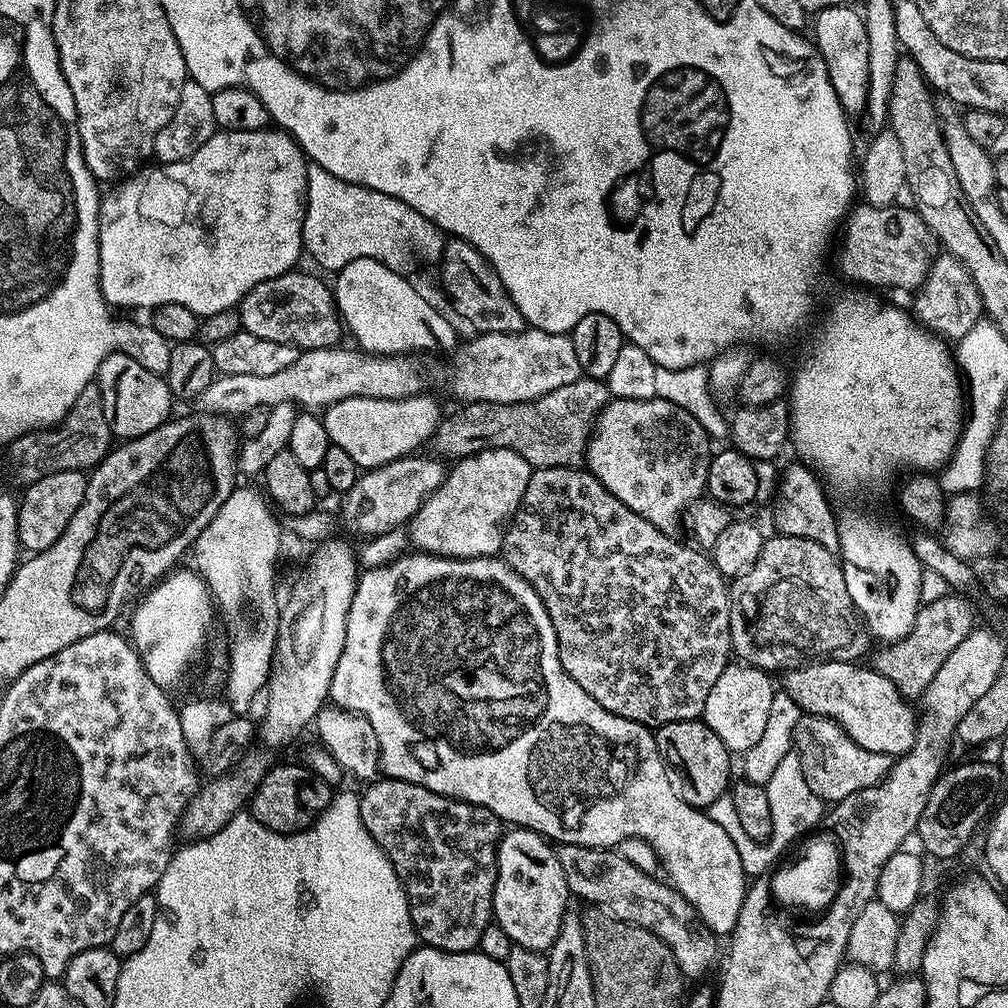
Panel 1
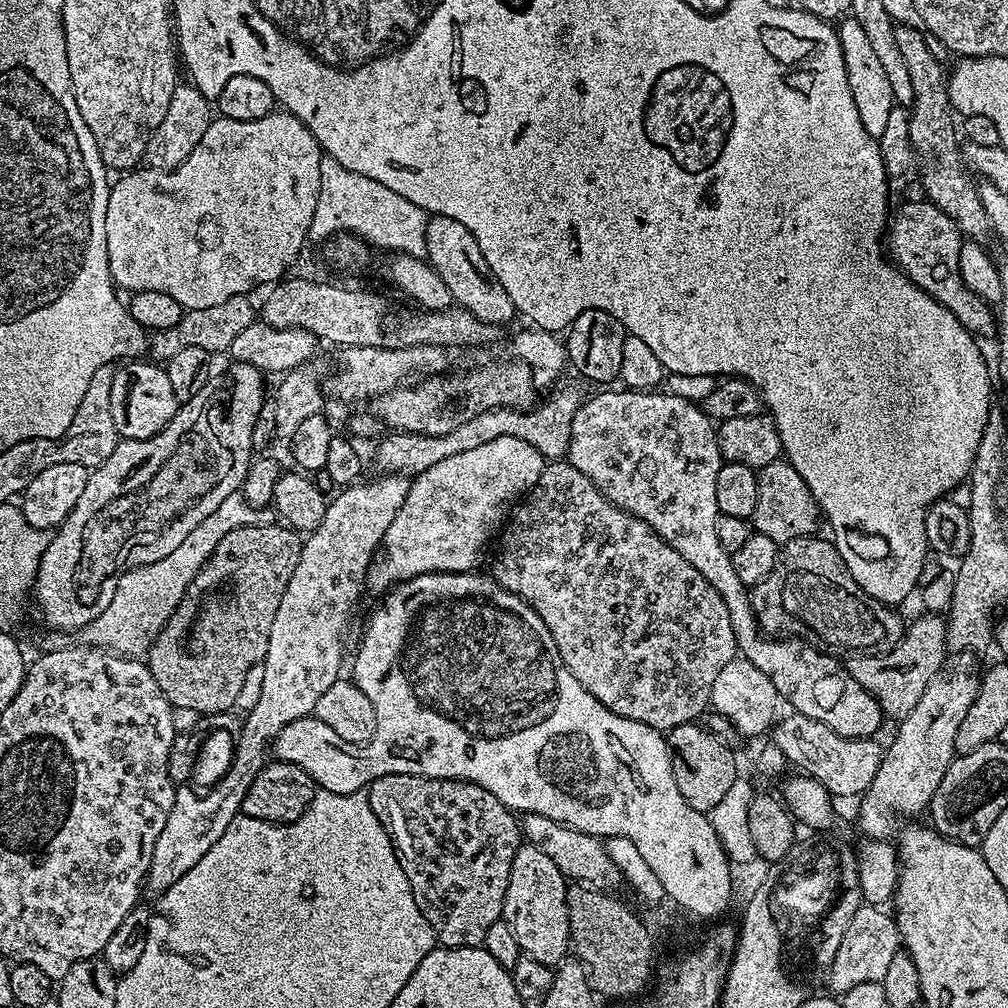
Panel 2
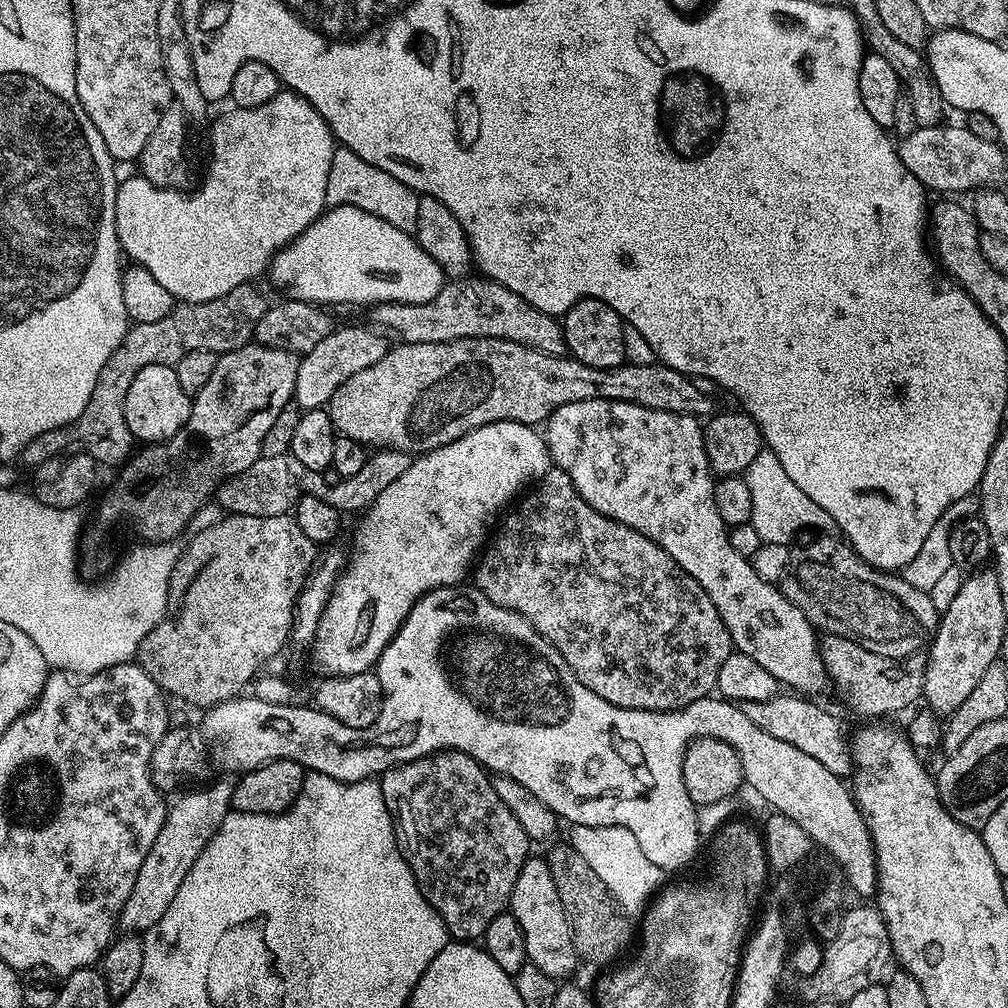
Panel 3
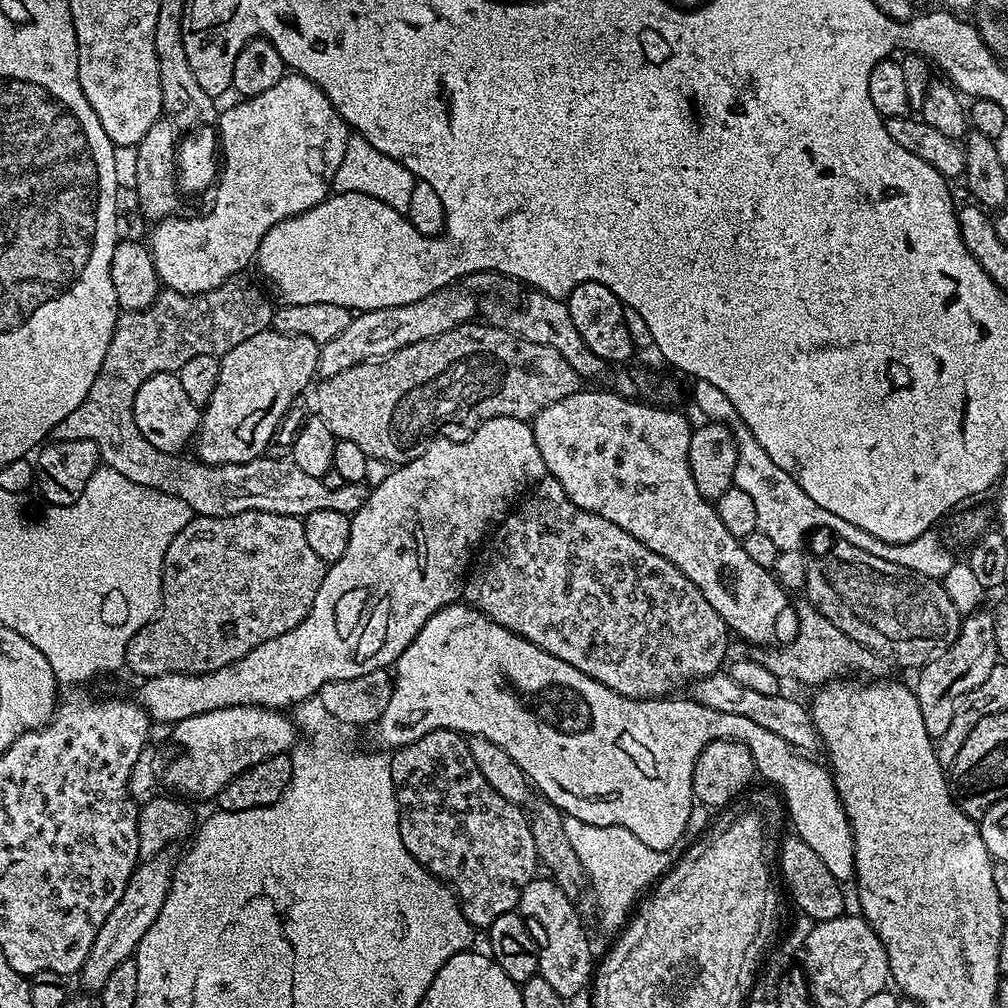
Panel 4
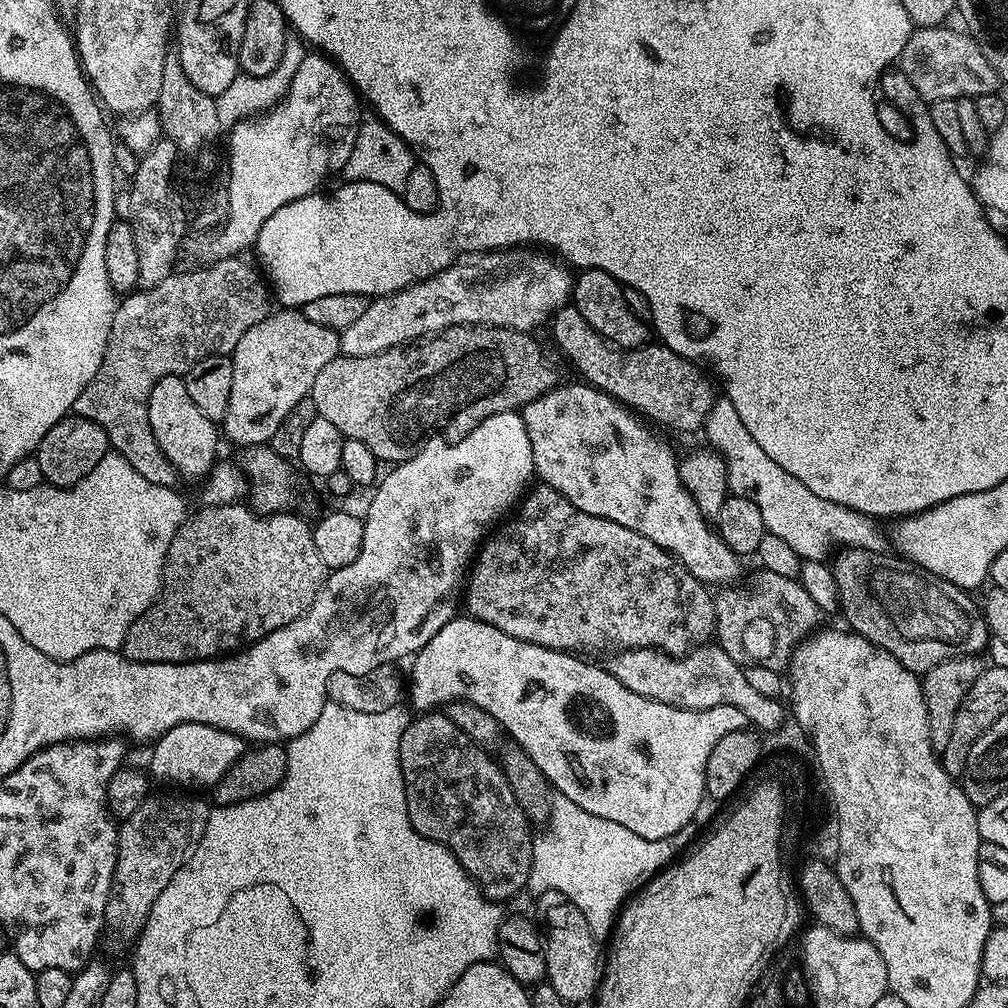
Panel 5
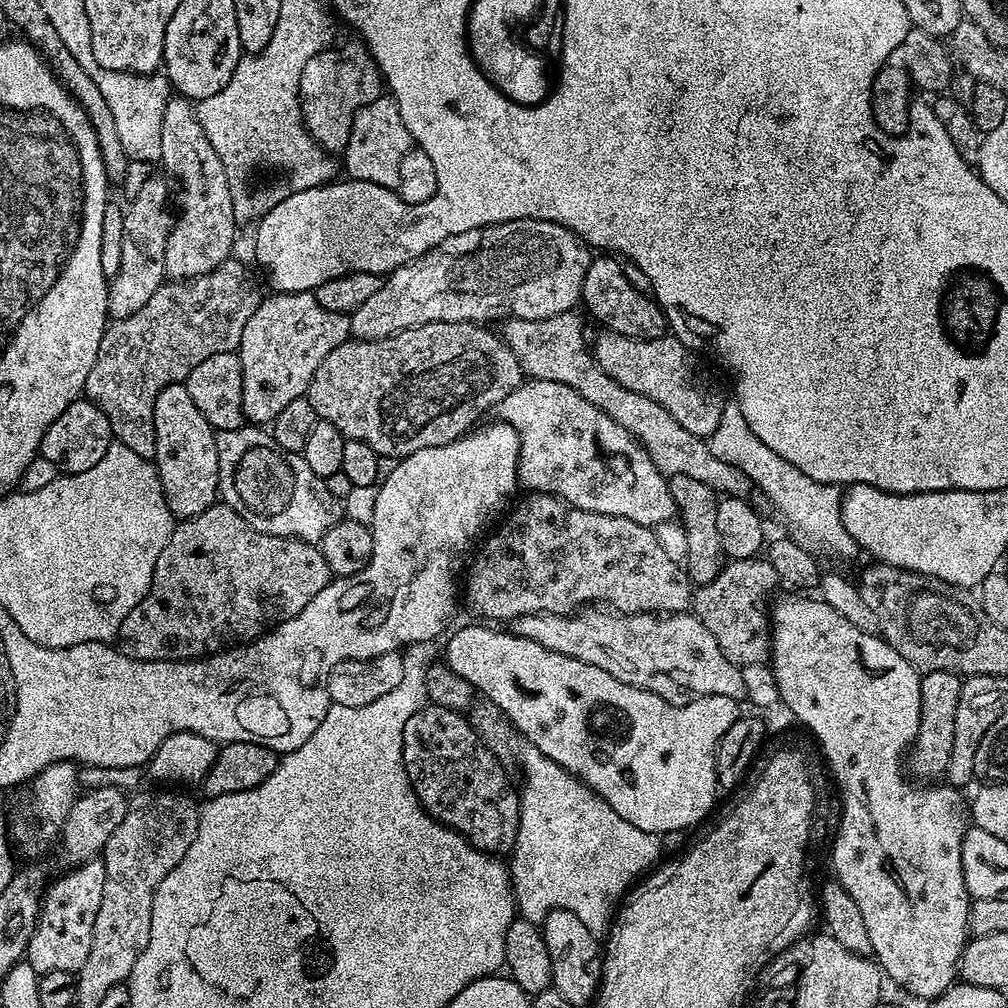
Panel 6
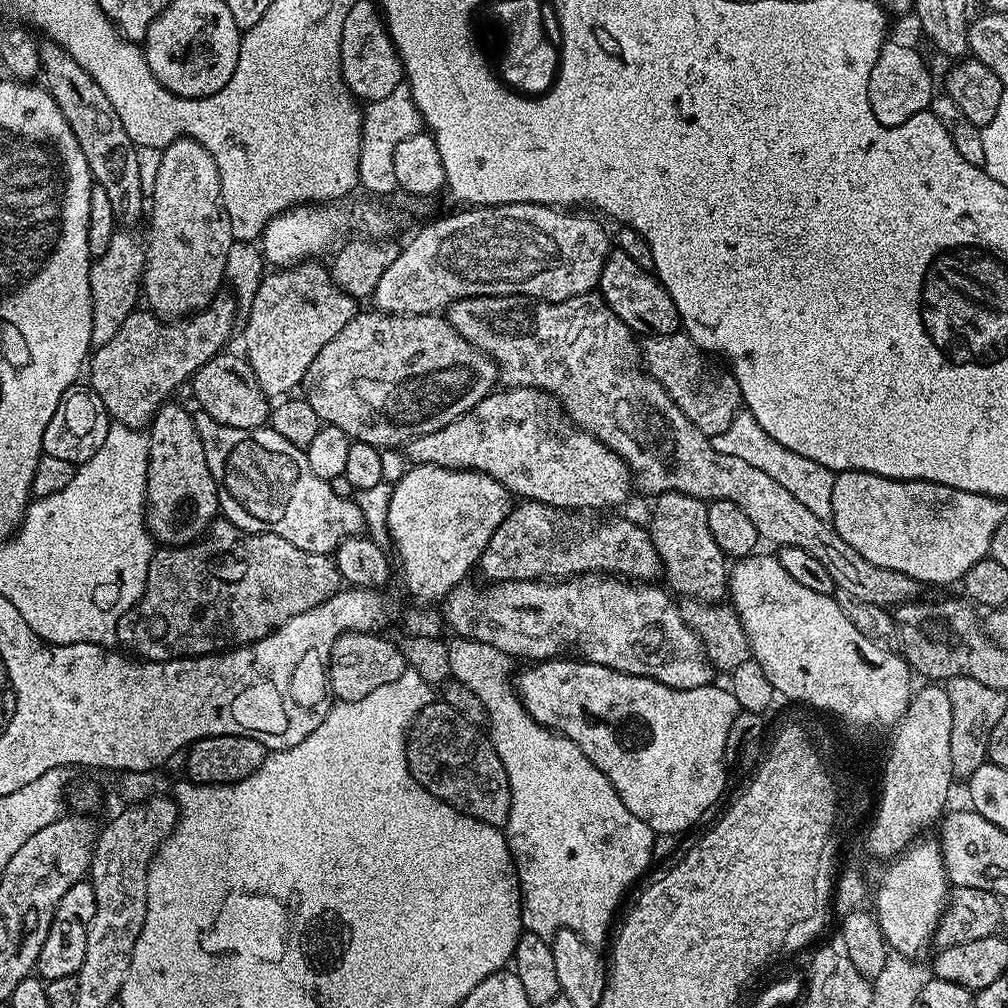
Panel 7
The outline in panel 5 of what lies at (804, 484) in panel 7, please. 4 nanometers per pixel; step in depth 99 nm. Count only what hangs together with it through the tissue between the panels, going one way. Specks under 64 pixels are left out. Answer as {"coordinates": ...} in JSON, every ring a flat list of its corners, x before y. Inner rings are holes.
{"coordinates":[[720,396,713,401,705,420,704,434,712,450,723,456,727,463,729,491,735,496,750,498,761,511,765,531,784,539,801,559,825,561,837,548,856,548,881,554,888,550,889,537,874,526,873,519,819,497,770,458,746,430,728,397]]}

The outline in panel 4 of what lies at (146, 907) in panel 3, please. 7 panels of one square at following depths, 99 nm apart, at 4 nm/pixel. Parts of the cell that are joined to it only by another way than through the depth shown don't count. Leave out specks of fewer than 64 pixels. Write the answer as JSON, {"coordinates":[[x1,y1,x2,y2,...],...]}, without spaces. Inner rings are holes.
{"coordinates":[[168,854,153,856,137,864,122,898,118,898,118,906,106,914,106,922,102,922,102,930,98,930,98,938,94,938,94,946,90,946,90,954,86,954,86,962,78,973,78,979,88,987,85,989,89,993,99,993,100,988,106,986,106,978,110,978,111,972,122,966,122,962,133,959,146,930,150,930,166,902,173,871,174,860,172,862]]}

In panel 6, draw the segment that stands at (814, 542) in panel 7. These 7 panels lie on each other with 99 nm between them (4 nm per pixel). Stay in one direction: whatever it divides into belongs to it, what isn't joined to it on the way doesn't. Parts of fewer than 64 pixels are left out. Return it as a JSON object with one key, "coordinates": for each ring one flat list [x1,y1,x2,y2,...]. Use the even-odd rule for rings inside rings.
{"coordinates":[[576,310,563,312,545,320,523,320,513,316,503,321,502,338,510,346,510,350,514,350,521,373,527,374,533,380,562,382,578,390,578,394,582,394,586,402,594,402,598,410,614,418,618,426,625,428,644,447,646,454,650,454,654,466,658,466,663,476,686,474,686,478,698,478,698,482,706,482,706,486,710,486,718,494,747,497,747,492,753,491,754,484,742,470,719,461,701,437,690,434,690,430,674,422,670,410,658,406,658,402,634,390,626,390,626,386,614,382,610,374,600,369,592,355,589,337,584,337,584,320,578,313]]}

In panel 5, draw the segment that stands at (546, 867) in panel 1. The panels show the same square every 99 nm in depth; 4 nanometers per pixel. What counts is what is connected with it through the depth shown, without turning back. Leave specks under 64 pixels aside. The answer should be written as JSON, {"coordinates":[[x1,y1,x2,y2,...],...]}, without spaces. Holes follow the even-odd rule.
{"coordinates":[[558,890,541,892,535,897,536,916,539,927,542,929,544,953,546,954,546,982,558,990,566,1002,580,1006,583,1000,588,1000,597,995,602,979,602,952,601,945,594,938,592,926,588,923,582,910,566,898]]}

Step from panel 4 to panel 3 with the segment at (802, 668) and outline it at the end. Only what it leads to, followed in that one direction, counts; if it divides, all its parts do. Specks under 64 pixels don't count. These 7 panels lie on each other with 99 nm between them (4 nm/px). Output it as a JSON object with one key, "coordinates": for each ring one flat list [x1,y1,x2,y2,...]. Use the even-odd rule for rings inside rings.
{"coordinates":[[825,635,820,640,820,652,824,655,824,668,828,671,829,681,835,687,837,684,848,695,849,702,868,716,888,716,891,712,900,712,923,697,928,665,923,651,895,660,892,656,883,656,880,653,883,651,873,650,867,643,845,636]]}

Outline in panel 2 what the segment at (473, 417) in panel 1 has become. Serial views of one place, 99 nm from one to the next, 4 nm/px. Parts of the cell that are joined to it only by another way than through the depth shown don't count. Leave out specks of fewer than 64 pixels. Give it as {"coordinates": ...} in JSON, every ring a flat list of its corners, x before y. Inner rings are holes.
{"coordinates":[[564,388,553,400,537,403,535,406,521,410,519,408,496,408,489,412,477,414,470,422,465,422,448,434,436,437,424,436,422,433,397,431,388,436,376,448,376,472,380,474,415,474,430,470,442,458,450,458,453,454,462,454,462,450,474,450,486,442,494,442,494,438,522,438,522,442,530,442,534,450,538,450,545,461,556,462,567,457,570,446,570,430,574,422,574,414,584,405,585,393,576,388]]}

